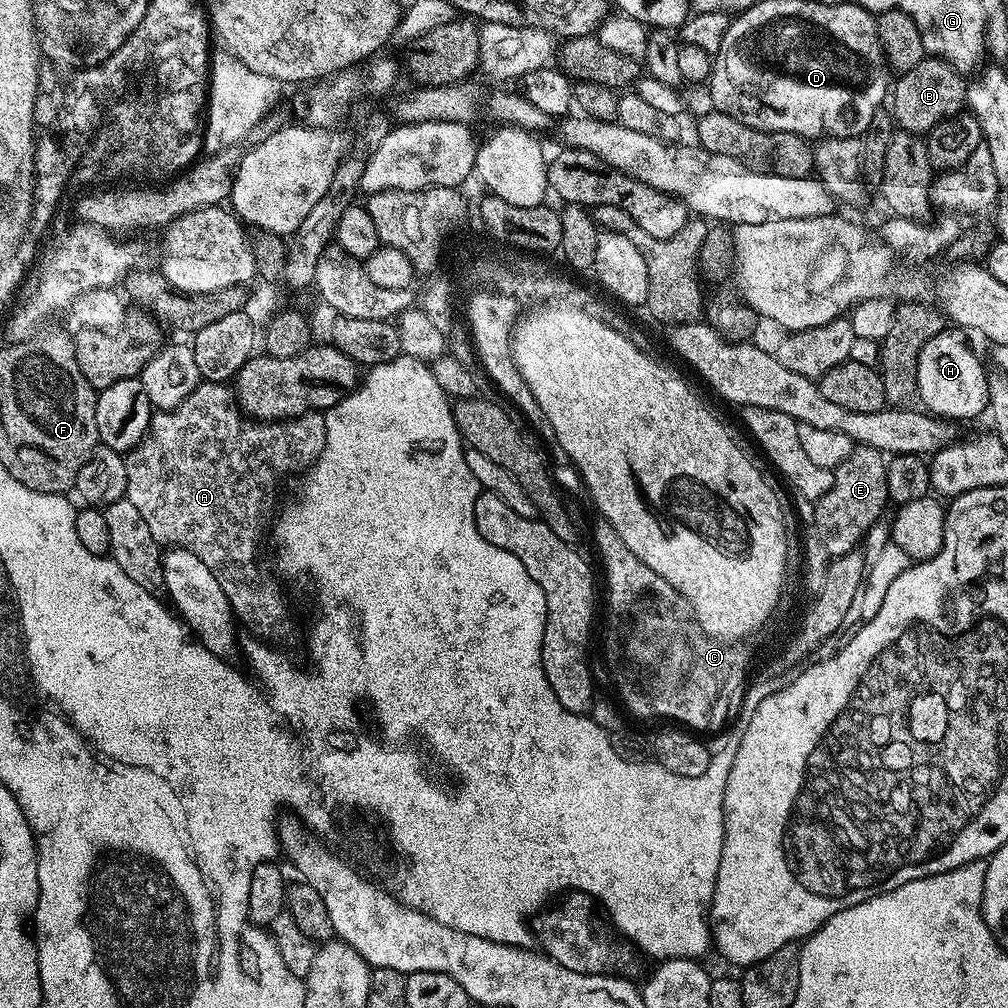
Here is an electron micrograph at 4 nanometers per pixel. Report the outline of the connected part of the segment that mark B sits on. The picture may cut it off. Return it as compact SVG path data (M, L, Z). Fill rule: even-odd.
M926 58L922 62L918 62L918 66L914 66L914 70L906 70L895 77L890 88L890 105L892 104L890 112L895 123L903 131L927 134L932 131L934 126L938 126L938 122L951 116L959 116L961 112L965 111L967 98L968 84L957 69L943 58Z

